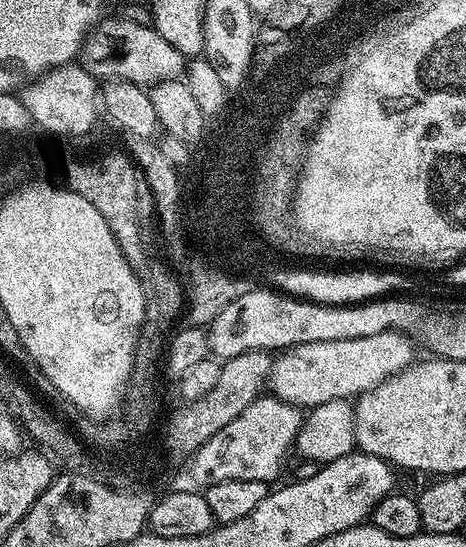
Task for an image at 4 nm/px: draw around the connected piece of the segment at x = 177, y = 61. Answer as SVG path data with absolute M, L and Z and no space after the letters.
M106 17L100 26L88 35L86 44L82 46L79 55L79 62L84 69L88 70L94 78L104 80L111 78L118 83L129 83L137 87L150 88L160 85L161 82L171 82L182 77L186 69L186 59L159 32L154 30L152 25L141 22L132 22L129 18L109 18Z

